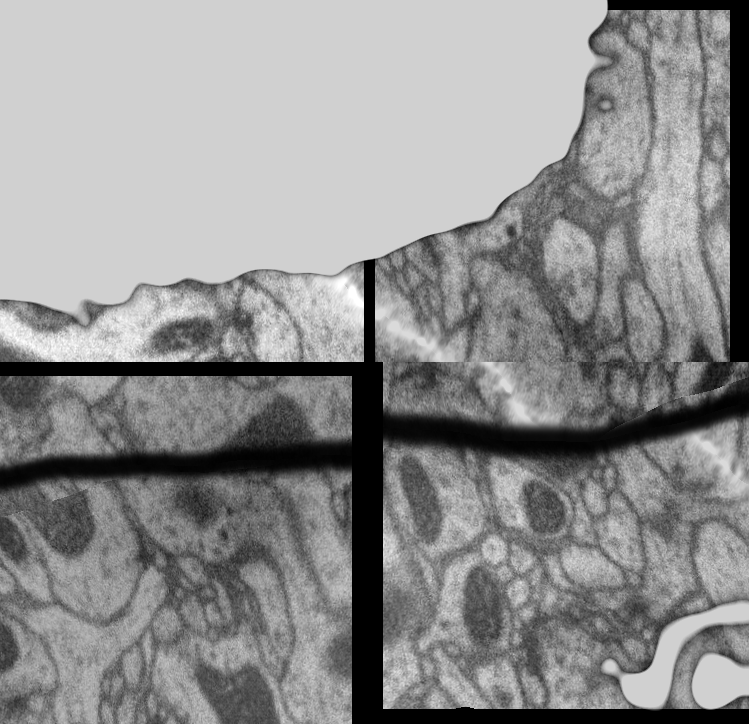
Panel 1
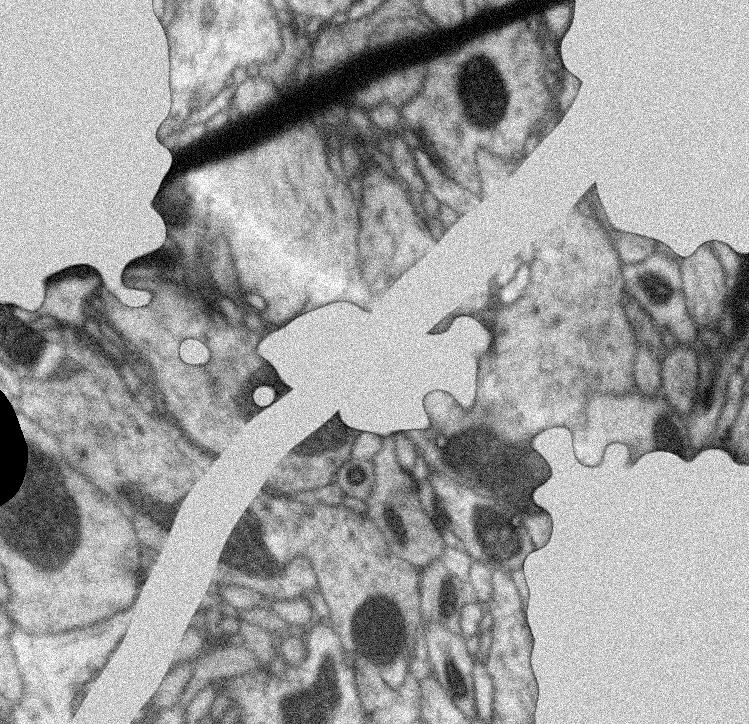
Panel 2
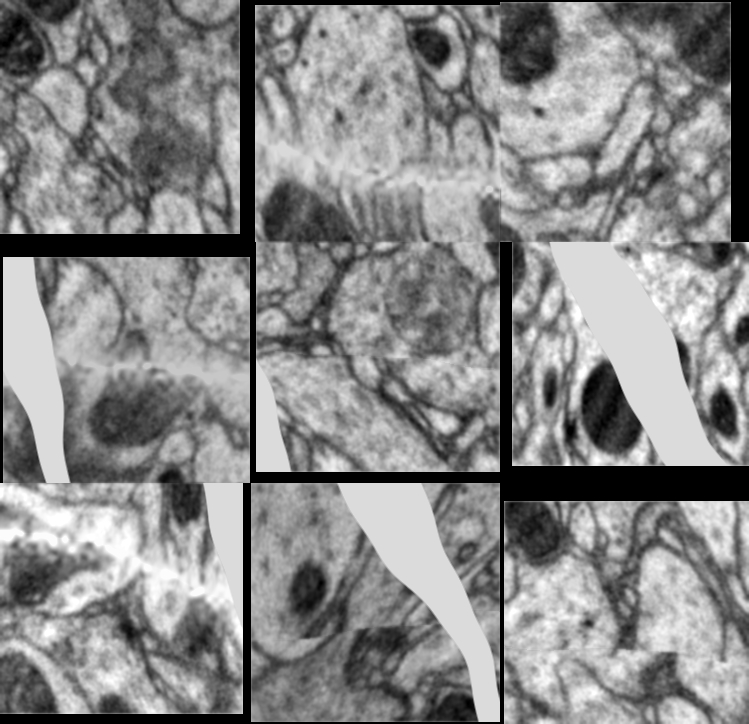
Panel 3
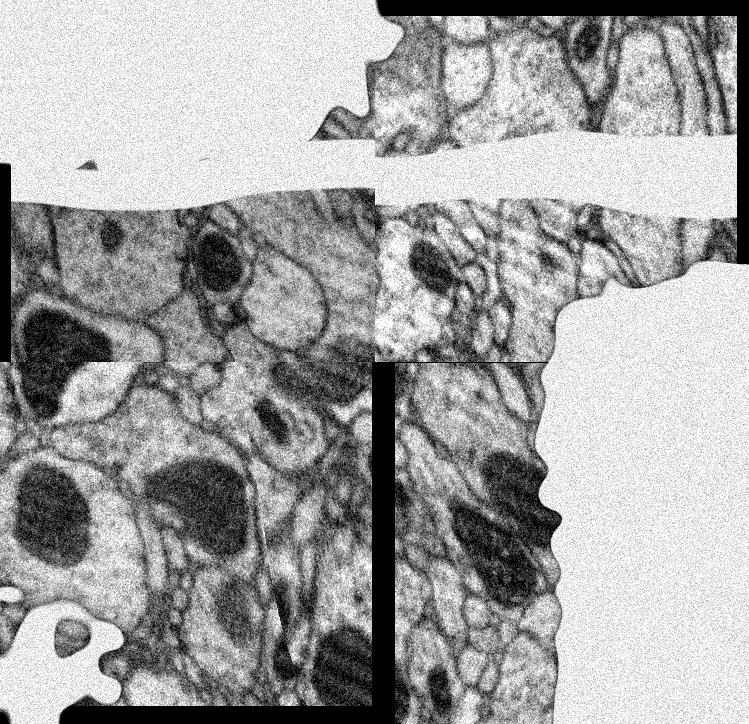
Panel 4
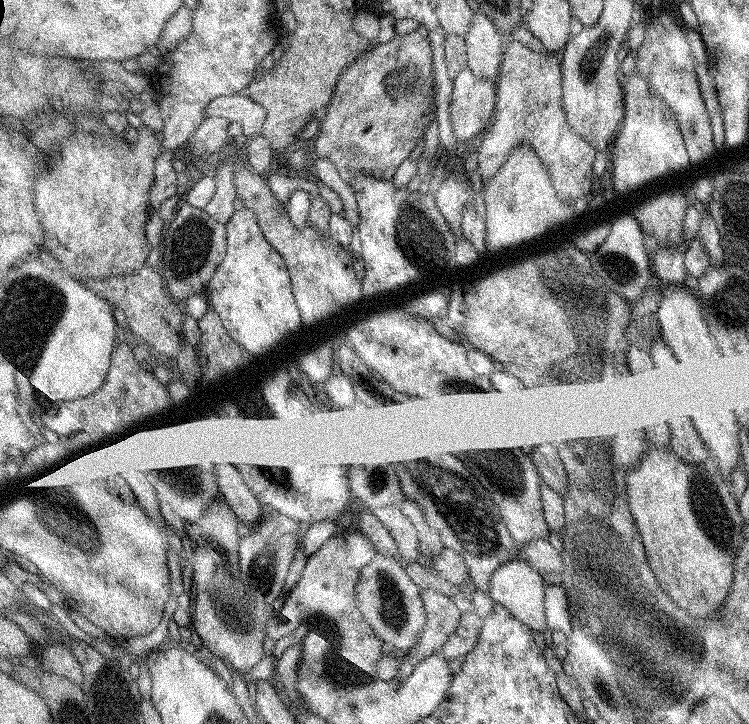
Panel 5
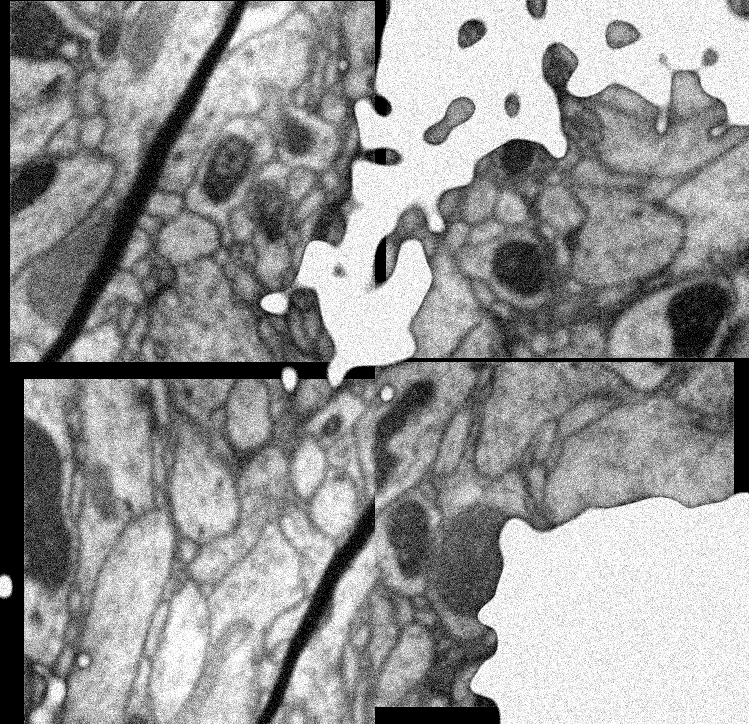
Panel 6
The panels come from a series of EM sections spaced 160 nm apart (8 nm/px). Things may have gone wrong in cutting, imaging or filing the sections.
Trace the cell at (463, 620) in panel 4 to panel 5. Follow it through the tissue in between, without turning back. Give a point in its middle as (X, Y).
(399, 524)

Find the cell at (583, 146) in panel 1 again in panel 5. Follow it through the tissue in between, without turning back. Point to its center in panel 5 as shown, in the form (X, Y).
(652, 169)

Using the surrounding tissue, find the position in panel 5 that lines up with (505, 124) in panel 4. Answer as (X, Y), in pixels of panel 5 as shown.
(509, 150)

